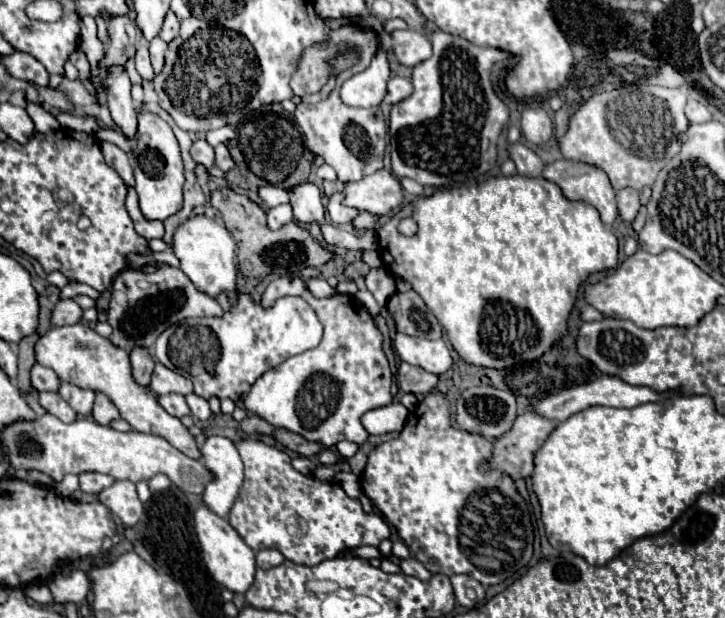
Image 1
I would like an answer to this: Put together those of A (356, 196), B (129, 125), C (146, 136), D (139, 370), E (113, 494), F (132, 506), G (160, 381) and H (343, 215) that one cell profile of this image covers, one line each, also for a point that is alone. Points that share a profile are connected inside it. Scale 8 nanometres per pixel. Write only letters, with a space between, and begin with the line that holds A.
A
B
C
D
E F
G
H

